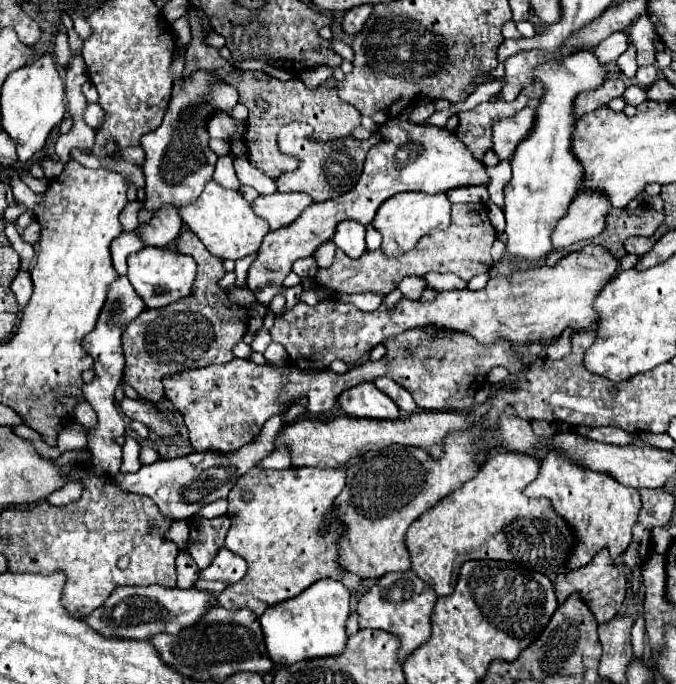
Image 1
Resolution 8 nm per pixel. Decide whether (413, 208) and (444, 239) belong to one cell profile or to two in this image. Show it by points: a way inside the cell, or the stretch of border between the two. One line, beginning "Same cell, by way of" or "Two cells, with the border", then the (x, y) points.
Two cells, with the border (380, 249), (382, 249), (386, 256), (398, 257), (413, 250), (426, 234), (434, 230), (447, 230), (451, 224), (451, 205)

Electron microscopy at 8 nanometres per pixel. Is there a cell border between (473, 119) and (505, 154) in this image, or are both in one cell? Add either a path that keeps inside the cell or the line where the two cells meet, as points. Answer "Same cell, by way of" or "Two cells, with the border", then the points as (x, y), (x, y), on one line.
Two cells, with the border (493, 150), (494, 139), (492, 130), (497, 119), (503, 119), (504, 116), (514, 117), (528, 105)

